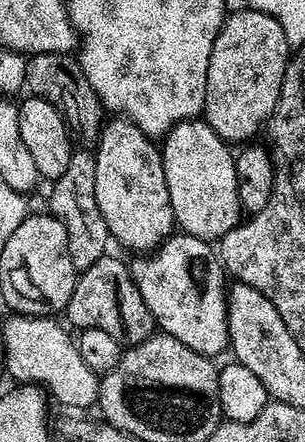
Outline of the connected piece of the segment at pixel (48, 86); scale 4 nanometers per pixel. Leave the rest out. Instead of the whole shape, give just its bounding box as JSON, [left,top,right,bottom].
[24,53,103,147]

